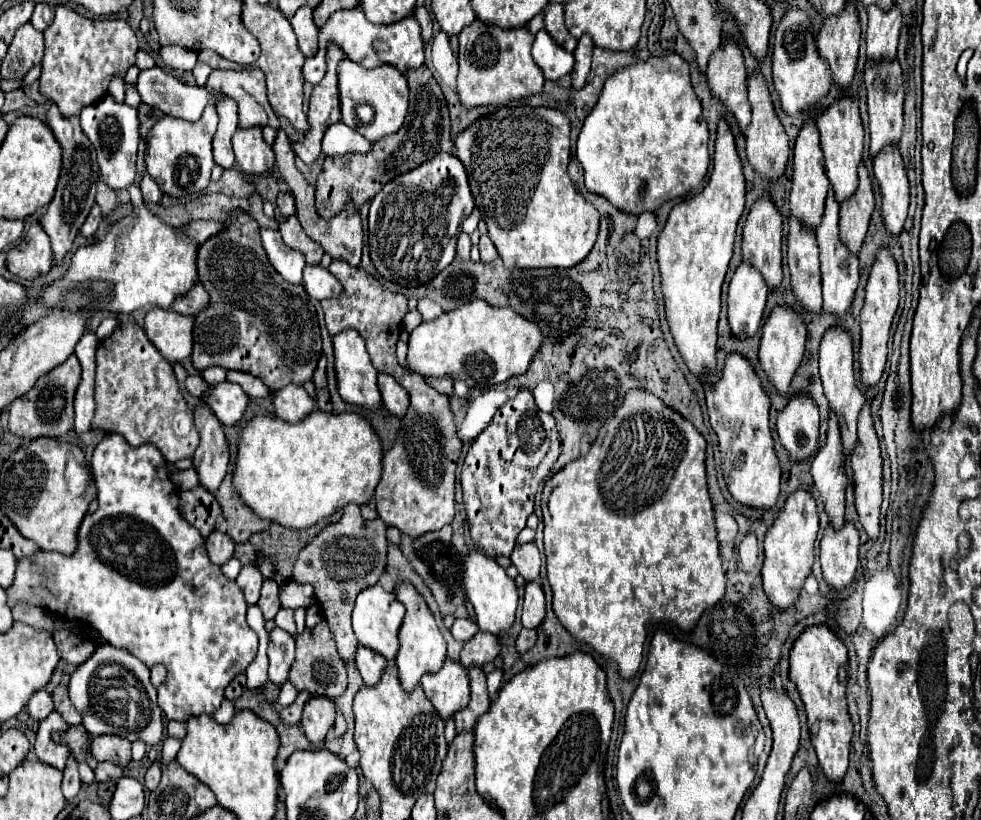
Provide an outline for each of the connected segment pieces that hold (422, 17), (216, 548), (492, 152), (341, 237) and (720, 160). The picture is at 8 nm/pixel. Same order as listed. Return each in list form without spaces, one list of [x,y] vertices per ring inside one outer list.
[[[419,6],[417,10],[415,10],[415,20],[421,24],[421,34],[423,34],[423,40],[427,42],[429,38],[431,38],[431,16],[429,16],[429,12],[427,12],[427,8],[425,6]]]
[[[219,530],[209,534],[209,538],[205,540],[205,546],[207,546],[207,554],[209,554],[211,562],[219,564],[219,566],[223,566],[227,560],[231,560],[233,552],[235,552],[233,540]]]
[[[503,106],[497,112],[479,118],[455,140],[455,156],[467,168],[475,206],[483,214],[489,238],[497,246],[505,268],[571,268],[585,260],[597,240],[599,212],[577,192],[567,176],[569,130],[569,118],[559,110]]]
[[[283,128],[277,130],[277,136],[275,136],[275,142],[273,142],[273,152],[277,156],[277,168],[283,176],[283,180],[287,182],[289,190],[293,192],[295,196],[295,202],[297,202],[297,218],[305,230],[305,234],[315,240],[323,252],[327,252],[331,258],[341,258],[345,260],[347,264],[351,266],[359,266],[361,262],[361,248],[363,248],[363,228],[361,228],[361,218],[359,218],[359,212],[349,204],[343,208],[341,214],[333,216],[331,220],[325,220],[317,214],[317,208],[315,208],[315,186],[311,186],[305,176],[297,170],[295,166],[295,152],[291,148],[291,140],[287,136],[287,132]]]
[[[721,120],[715,140],[713,174],[707,186],[691,200],[677,204],[657,240],[657,264],[665,316],[675,346],[695,376],[713,372],[717,346],[717,320],[721,310],[721,286],[733,254],[737,222],[745,208],[745,178],[735,150],[733,134]]]

